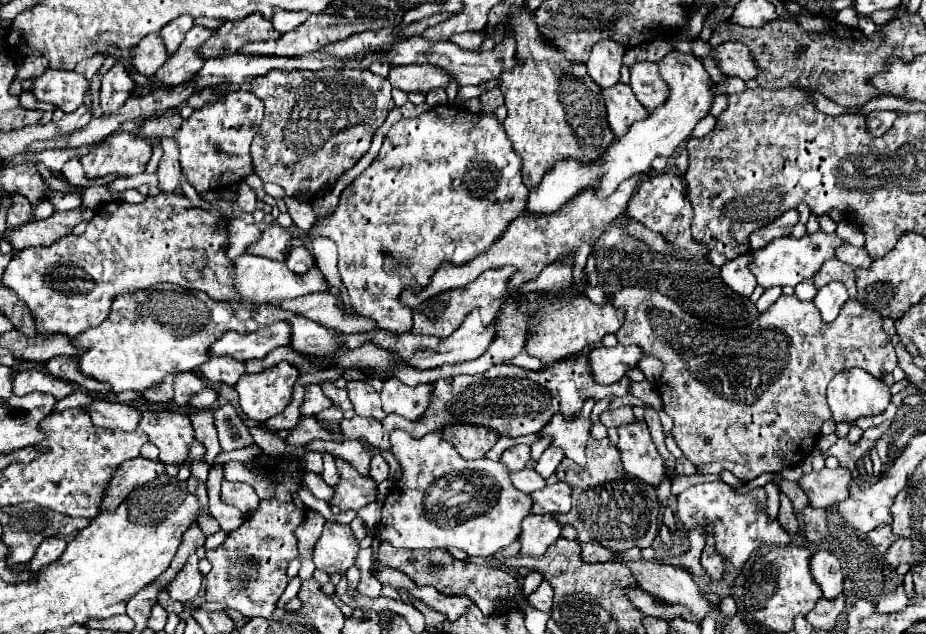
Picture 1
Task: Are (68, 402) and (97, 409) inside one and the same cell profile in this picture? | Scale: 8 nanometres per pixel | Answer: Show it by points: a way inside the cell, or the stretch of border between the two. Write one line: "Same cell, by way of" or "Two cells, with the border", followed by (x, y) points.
Two cells, with the border (83, 408), (85, 405), (88, 405), (92, 401), (92, 398), (94, 396)

